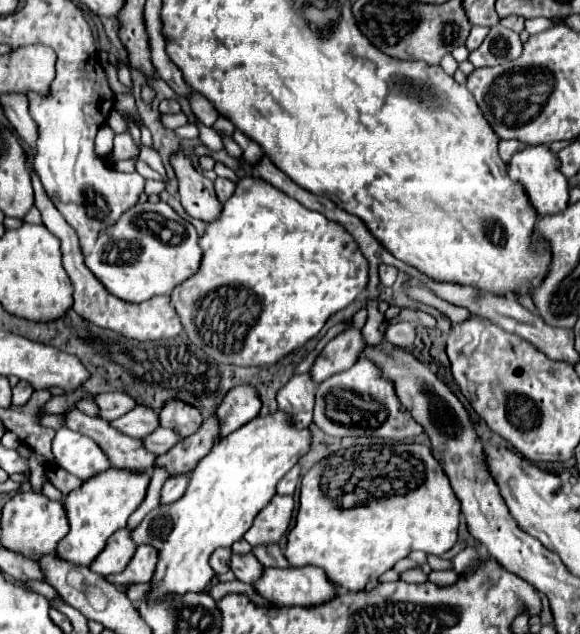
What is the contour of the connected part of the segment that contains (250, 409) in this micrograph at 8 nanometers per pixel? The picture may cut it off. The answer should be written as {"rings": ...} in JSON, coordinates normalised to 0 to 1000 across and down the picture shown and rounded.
{"rings":[[[400,610],[390,620],[390,629],[383,629],[379,642],[372,645],[372,655],[383,667],[379,686],[390,689],[393,683],[424,670],[445,655],[445,648],[448,648],[448,629],[438,610]]]}

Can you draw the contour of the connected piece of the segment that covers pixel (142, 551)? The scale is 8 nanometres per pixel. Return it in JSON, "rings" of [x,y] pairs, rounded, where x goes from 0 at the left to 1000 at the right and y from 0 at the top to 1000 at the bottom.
{"rings":[[[241,860],[234,866],[234,875],[217,891],[217,897],[210,904],[190,907],[183,913],[190,913],[190,920],[197,920],[200,926],[214,926],[214,923],[228,923],[228,920],[255,920],[266,904],[269,885],[272,885],[269,866],[259,860]]]}

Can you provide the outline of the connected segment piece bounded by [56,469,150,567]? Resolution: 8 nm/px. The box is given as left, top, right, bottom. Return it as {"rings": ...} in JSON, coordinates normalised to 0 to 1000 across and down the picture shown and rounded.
{"rings":[[[186,740],[179,746],[162,749],[159,756],[145,759],[145,765],[110,784],[110,800],[121,825],[117,844],[100,856],[97,875],[107,875],[107,882],[121,882],[121,888],[134,888],[145,894],[155,894],[155,888],[169,879],[176,863],[183,860],[183,850],[217,831],[217,822],[224,809],[238,803],[252,781],[252,768],[259,762],[255,746],[224,746],[224,743],[203,743]]]}

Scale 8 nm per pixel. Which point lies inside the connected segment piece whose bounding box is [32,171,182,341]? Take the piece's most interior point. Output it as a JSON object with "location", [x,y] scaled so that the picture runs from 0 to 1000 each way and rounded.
{"location":[266,503]}

